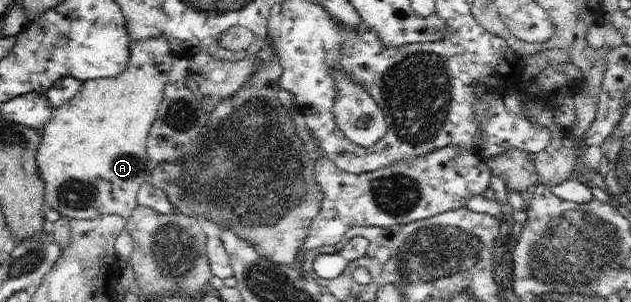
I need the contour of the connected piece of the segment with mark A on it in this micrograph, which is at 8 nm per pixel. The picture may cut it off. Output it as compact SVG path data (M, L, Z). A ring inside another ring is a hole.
M151 37L145 40L132 40L131 48L129 49L129 60L128 65L125 65L124 71L119 73L116 77L109 78L96 78L91 80L86 80L78 93L70 101L63 103L60 107L52 110L51 118L48 123L42 127L44 130L44 135L41 137L40 145L36 151L36 164L38 164L38 172L40 176L44 178L44 205L52 207L54 210L58 211L61 216L66 216L68 219L85 219L92 220L102 214L118 214L124 218L128 218L132 211L136 209L139 205L137 202L137 193L141 188L141 185L149 181L150 174L154 165L152 161L146 155L146 141L149 137L150 127L152 123L156 120L158 107L160 107L160 101L162 101L164 93L164 85L168 81L168 72L172 65L173 58L176 57L176 53L170 48L168 40L164 37Z

